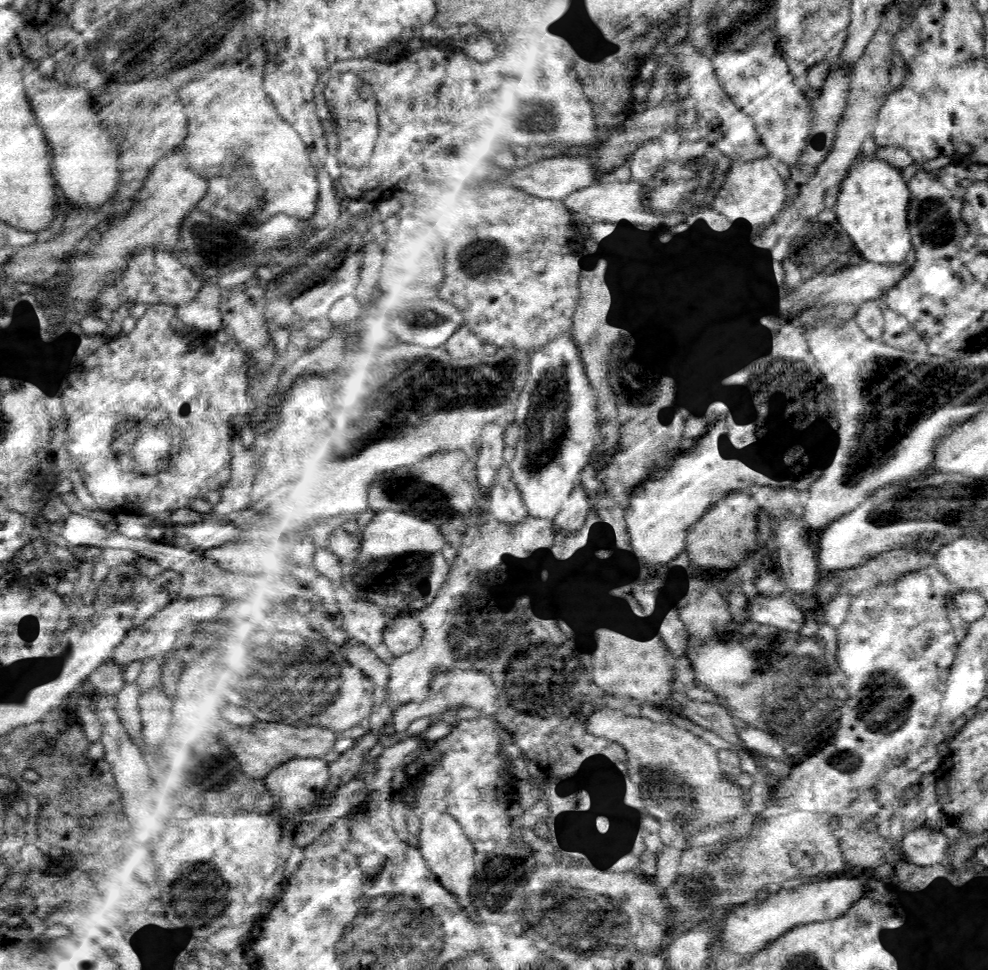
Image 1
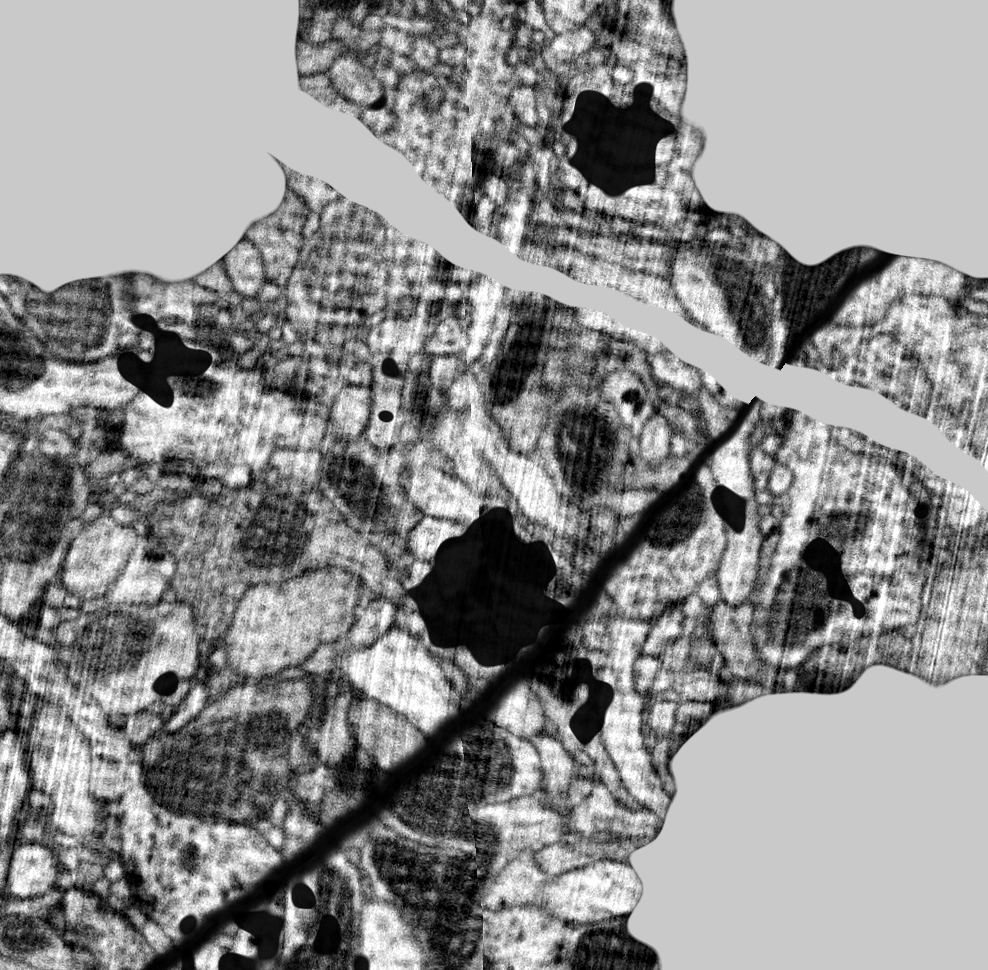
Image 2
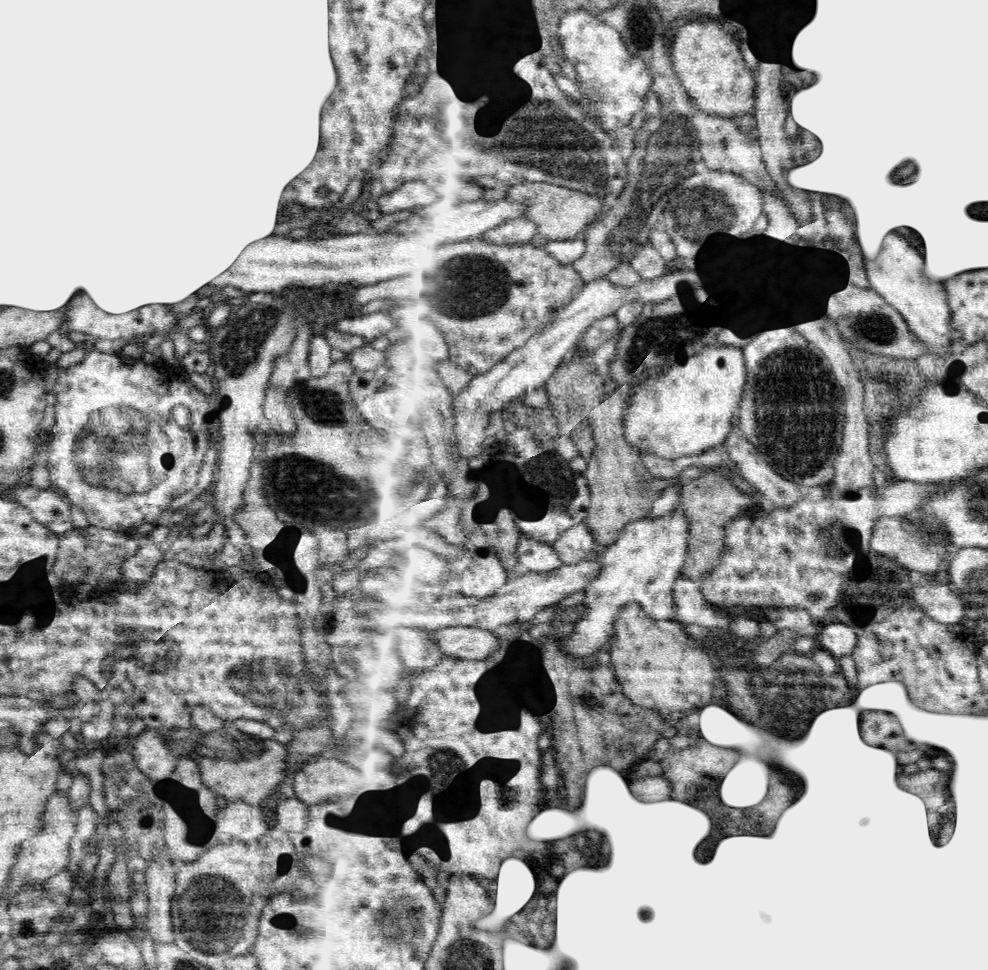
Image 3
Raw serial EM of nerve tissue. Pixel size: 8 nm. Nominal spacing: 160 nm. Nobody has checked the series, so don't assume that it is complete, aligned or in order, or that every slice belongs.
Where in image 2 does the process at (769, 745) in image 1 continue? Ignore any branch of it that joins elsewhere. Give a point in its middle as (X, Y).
(195, 700)

